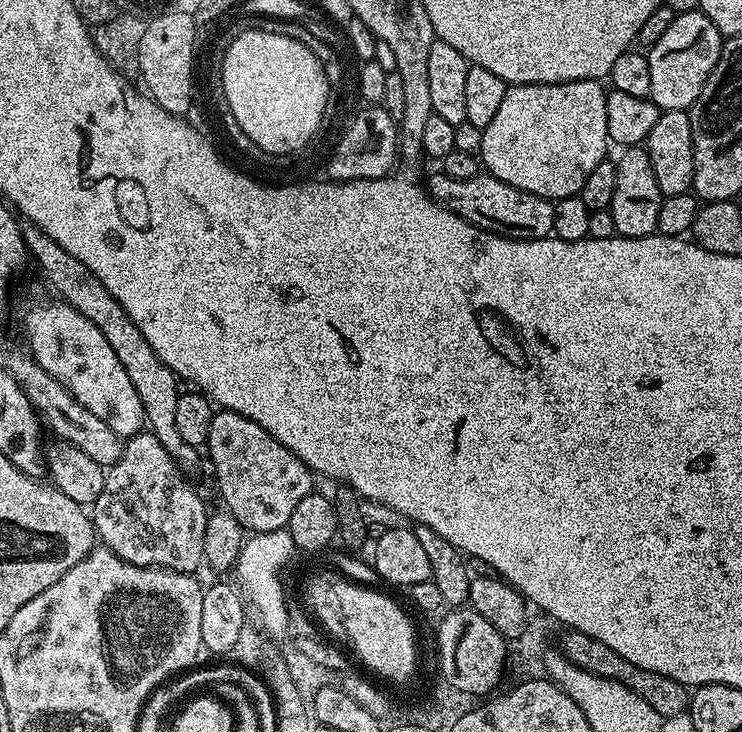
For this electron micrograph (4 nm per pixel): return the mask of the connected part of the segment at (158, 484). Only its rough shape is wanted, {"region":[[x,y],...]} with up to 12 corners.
{"region":[[127,437],[90,505],[134,566],[195,573],[210,512],[166,446]]}

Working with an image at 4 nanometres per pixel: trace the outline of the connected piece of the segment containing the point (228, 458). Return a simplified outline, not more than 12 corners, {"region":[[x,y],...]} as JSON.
{"region":[[220,410],[206,445],[245,533],[287,528],[314,473],[258,422]]}

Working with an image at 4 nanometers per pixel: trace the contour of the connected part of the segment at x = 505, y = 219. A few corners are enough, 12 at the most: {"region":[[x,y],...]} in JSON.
{"region":[[436,170],[429,196],[509,236],[553,235],[554,203],[479,174]]}

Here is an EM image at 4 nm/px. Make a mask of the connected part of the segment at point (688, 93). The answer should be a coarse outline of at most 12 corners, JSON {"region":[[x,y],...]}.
{"region":[[681,12],[646,52],[661,112],[692,107],[723,45]]}

